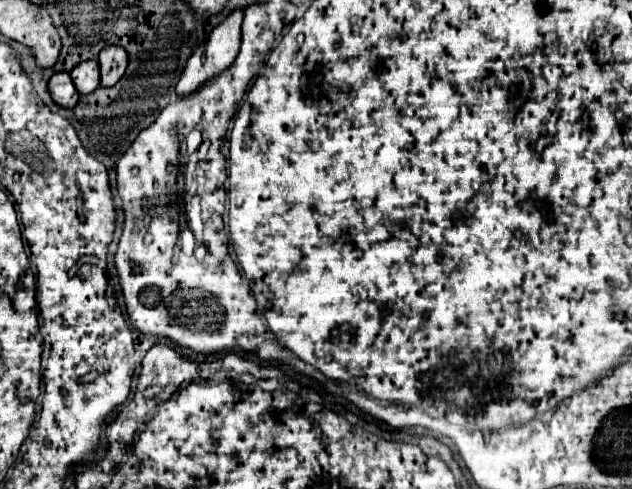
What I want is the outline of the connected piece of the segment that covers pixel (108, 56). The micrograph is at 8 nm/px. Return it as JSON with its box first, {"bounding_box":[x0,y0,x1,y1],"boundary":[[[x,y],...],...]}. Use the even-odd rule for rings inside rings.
{"bounding_box":[98,46,128,86],"boundary":[[[108,46],[98,56],[100,72],[102,72],[102,86],[114,86],[126,72],[128,66],[128,52],[120,46]]]}

